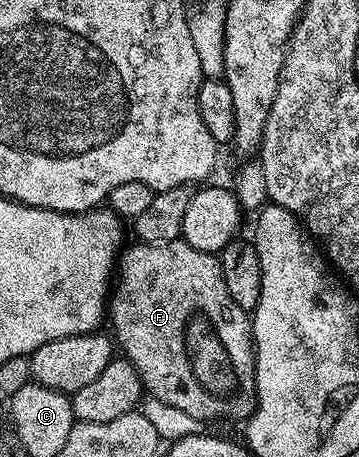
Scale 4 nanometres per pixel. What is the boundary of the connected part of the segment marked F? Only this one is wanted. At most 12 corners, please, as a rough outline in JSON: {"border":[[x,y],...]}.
{"border":[[136,242],[106,304],[145,393],[256,408],[249,313],[219,259]]}

